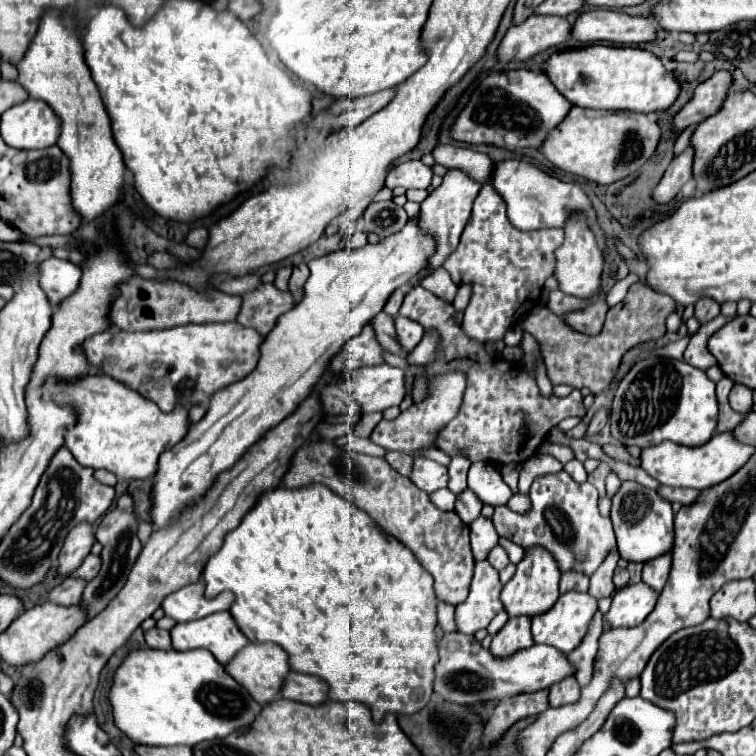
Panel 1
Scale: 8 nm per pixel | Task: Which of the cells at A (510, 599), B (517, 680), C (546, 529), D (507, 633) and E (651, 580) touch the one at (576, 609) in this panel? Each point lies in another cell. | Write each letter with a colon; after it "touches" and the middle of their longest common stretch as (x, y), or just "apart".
A: touches (548, 608)
B: touches (551, 646)
C: apart
D: touches (531, 630)
E: apart

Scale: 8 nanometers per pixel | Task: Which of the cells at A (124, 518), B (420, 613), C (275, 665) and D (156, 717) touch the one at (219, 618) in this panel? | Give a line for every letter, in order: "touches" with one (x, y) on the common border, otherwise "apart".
A: apart
B: touches (238, 626)
C: touches (238, 652)
D: touches (204, 649)

